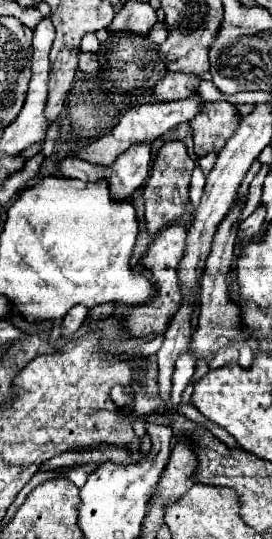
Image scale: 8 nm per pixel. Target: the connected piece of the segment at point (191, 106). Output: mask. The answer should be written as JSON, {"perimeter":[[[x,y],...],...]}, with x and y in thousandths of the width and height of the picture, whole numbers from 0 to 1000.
{"perimeter":[[[713,173],[684,184],[662,187],[610,187],[610,191],[537,191],[537,195],[493,195],[478,199],[449,217],[441,228],[390,250],[331,262],[309,273],[287,273],[265,280],[265,291],[287,291],[301,299],[324,302],[353,302],[353,306],[404,306],[419,302],[485,265],[515,265],[515,262],[566,262],[581,254],[596,254],[610,243],[625,243],[632,236],[647,236],[654,228],[676,224],[706,224],[735,206],[743,206],[743,180],[735,173]]]}

